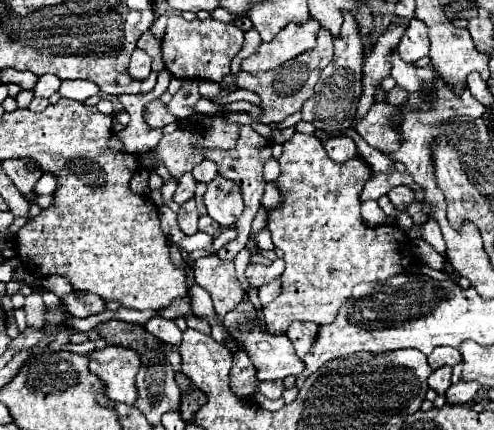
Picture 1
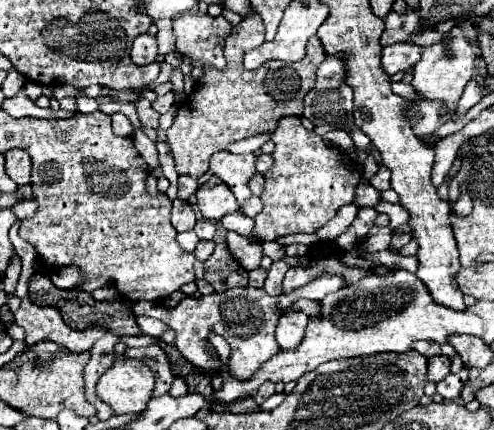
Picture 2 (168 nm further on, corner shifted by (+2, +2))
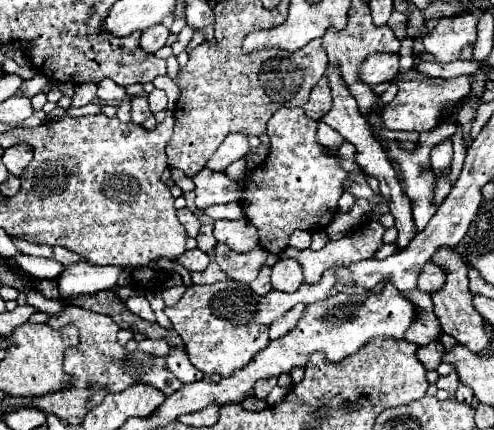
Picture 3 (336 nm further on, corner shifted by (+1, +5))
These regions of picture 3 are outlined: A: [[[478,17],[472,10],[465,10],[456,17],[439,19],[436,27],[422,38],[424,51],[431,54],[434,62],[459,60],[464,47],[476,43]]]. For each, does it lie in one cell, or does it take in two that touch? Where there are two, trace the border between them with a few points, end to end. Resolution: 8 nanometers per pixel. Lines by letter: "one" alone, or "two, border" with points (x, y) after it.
A: one

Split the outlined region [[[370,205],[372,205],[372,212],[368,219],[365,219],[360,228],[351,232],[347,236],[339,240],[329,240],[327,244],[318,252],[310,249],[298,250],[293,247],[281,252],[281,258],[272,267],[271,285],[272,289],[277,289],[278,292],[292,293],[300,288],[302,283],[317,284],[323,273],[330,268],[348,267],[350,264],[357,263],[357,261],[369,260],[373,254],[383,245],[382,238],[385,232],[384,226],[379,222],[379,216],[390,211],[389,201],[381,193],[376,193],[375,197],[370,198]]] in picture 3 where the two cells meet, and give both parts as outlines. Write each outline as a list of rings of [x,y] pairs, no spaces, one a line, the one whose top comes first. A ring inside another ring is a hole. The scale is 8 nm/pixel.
[[[376,193],[375,197],[370,198],[369,202],[372,205],[371,215],[364,220],[360,228],[357,228],[356,231],[351,232],[349,235],[343,236],[339,240],[329,240],[318,252],[310,249],[298,250],[293,247],[287,247],[281,252],[281,258],[294,258],[303,267],[303,283],[317,284],[321,280],[323,273],[330,270],[330,268],[348,267],[350,264],[357,263],[357,261],[369,260],[383,245],[382,238],[386,228],[379,222],[379,216],[383,216],[383,214],[390,211],[388,207],[389,201],[381,193]]]
[[[280,258],[272,267],[271,285],[278,292],[296,292],[303,283],[303,267],[294,258]]]

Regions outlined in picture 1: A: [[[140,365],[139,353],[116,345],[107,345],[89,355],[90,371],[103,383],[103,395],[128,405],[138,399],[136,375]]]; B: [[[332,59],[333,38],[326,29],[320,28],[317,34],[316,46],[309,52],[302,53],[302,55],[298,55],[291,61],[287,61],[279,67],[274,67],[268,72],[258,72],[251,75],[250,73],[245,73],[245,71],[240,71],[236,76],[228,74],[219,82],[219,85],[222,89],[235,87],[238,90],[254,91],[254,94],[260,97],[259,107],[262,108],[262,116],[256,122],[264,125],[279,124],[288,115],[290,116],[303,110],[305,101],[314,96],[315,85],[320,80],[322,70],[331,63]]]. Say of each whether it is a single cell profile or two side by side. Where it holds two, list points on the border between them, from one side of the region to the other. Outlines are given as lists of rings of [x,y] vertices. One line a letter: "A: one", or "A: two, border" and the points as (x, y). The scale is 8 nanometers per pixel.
A: one
B: one

